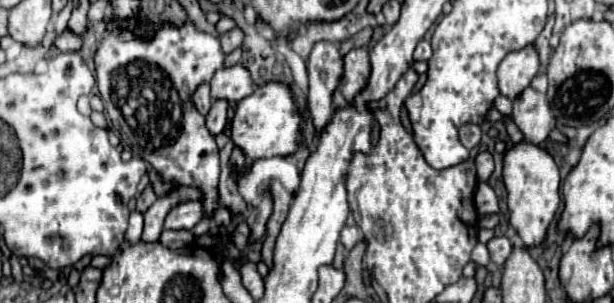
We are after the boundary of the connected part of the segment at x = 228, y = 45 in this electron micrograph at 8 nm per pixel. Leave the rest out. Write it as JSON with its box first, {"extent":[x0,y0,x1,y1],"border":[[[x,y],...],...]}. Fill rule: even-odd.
{"extent":[220,28,244,54],"border":[[[232,28],[230,32],[222,34],[220,36],[220,46],[222,46],[222,52],[224,54],[230,54],[234,48],[238,48],[244,40],[244,32],[240,28]]]}

